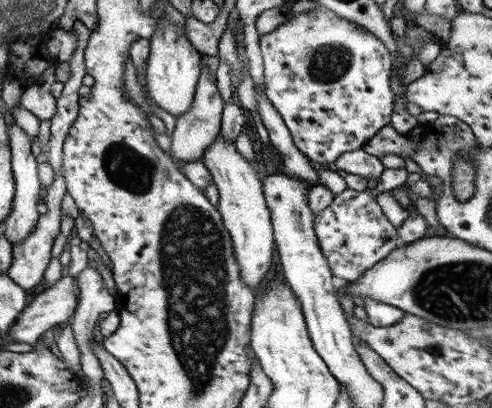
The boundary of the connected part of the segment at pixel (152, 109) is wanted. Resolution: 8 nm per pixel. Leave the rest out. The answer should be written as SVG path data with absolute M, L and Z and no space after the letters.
M127 55L123 62L123 78L121 83L123 95L143 112L152 113L161 119L166 129L165 134L170 136L176 121L175 117L155 104L149 104L146 98L144 98L145 91L143 90L143 86L137 82L136 78L136 69L133 66L130 55Z

